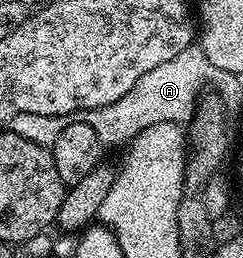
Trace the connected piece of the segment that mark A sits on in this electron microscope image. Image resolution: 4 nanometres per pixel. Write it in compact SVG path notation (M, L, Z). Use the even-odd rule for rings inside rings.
M201 44L189 45L168 63L152 67L152 71L144 74L132 87L132 91L128 91L128 95L120 95L116 103L85 110L84 120L88 123L88 127L92 127L92 131L96 131L96 139L100 139L103 147L110 145L126 147L134 137L154 123L193 121L194 110L198 108L199 100L203 96L202 88L214 76L216 76L215 67L212 63L208 63L208 55L204 55Z

